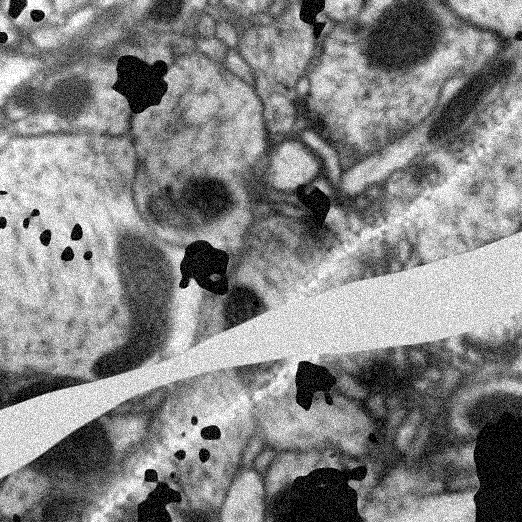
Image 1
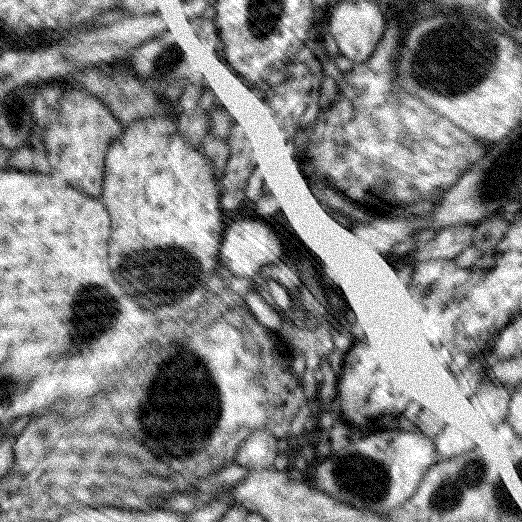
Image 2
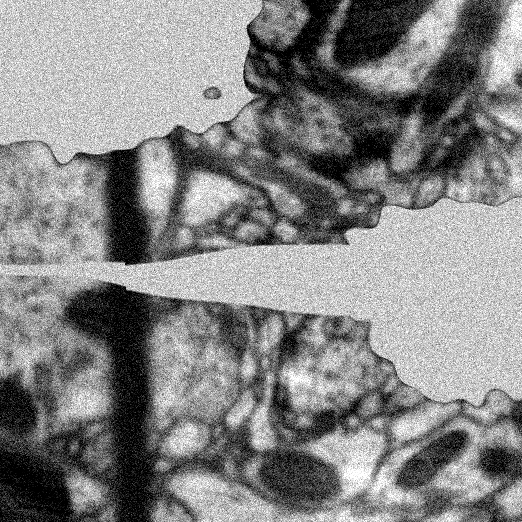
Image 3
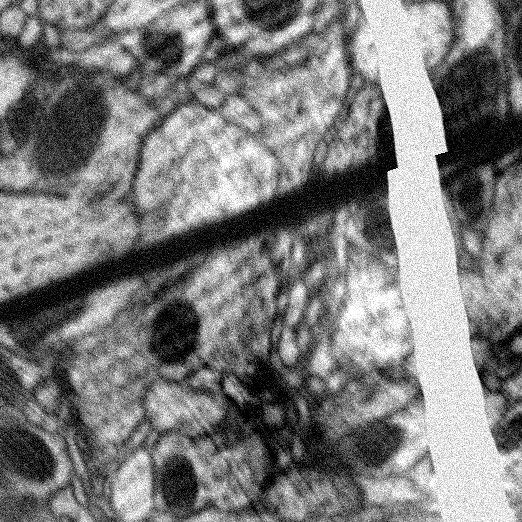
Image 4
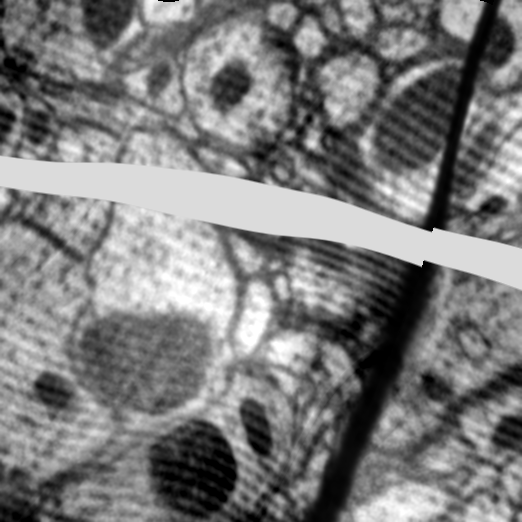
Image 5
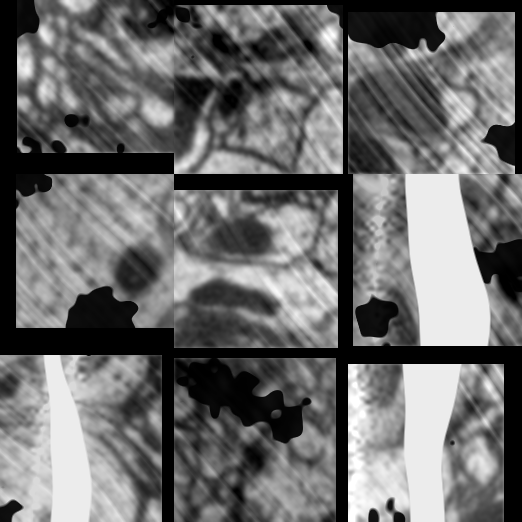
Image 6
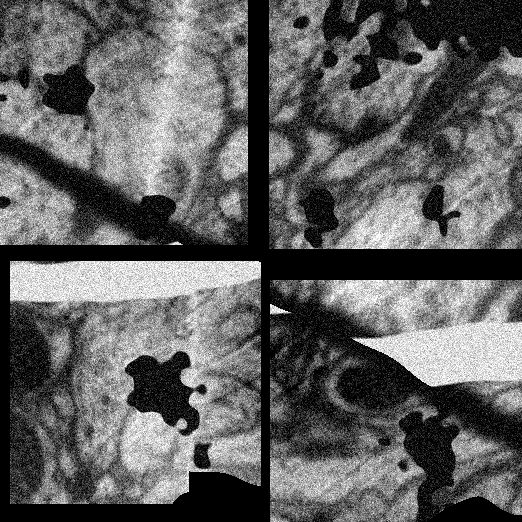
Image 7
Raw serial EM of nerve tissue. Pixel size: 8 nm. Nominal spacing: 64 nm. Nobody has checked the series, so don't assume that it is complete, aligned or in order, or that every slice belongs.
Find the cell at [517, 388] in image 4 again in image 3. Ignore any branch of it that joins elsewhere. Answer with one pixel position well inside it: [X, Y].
[410, 425]

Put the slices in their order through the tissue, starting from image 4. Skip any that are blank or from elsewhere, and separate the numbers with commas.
4, 1, 7, 2, 3, 6, 5

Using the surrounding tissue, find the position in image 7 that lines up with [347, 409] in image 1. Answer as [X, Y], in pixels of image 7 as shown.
[255, 345]

